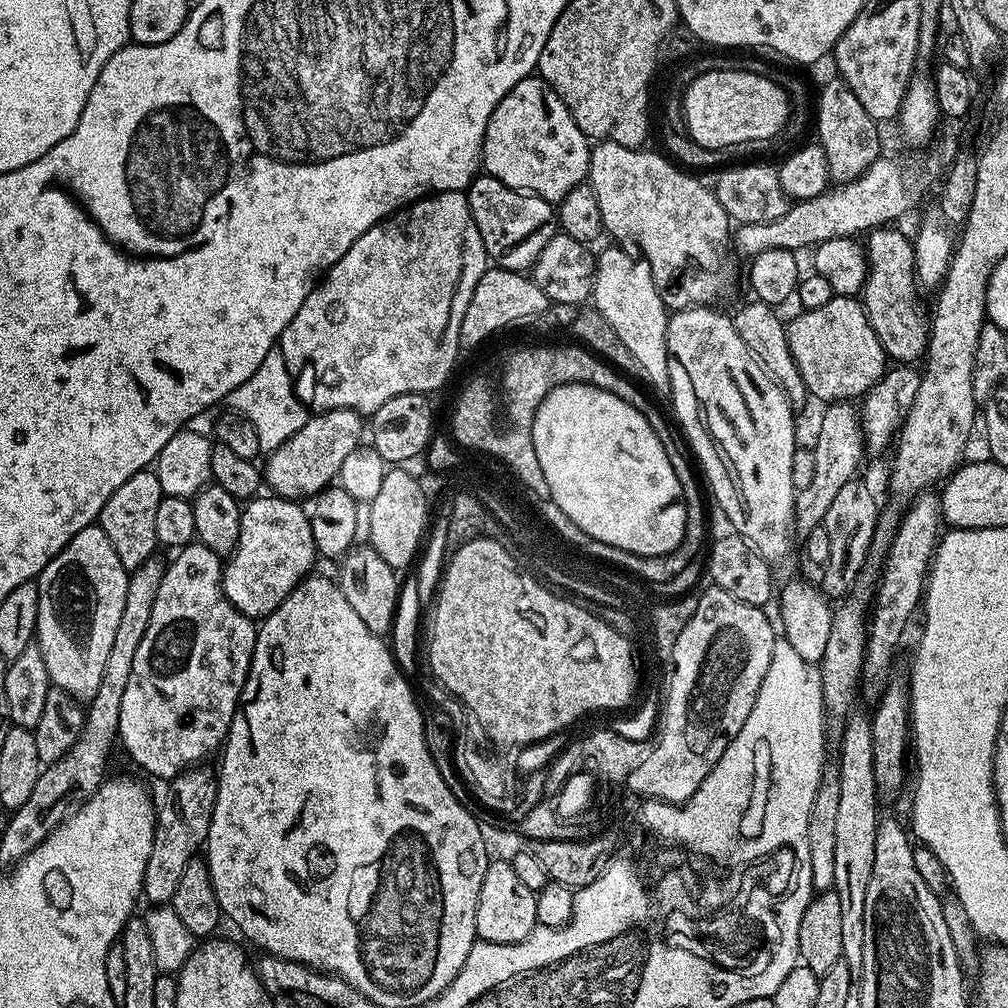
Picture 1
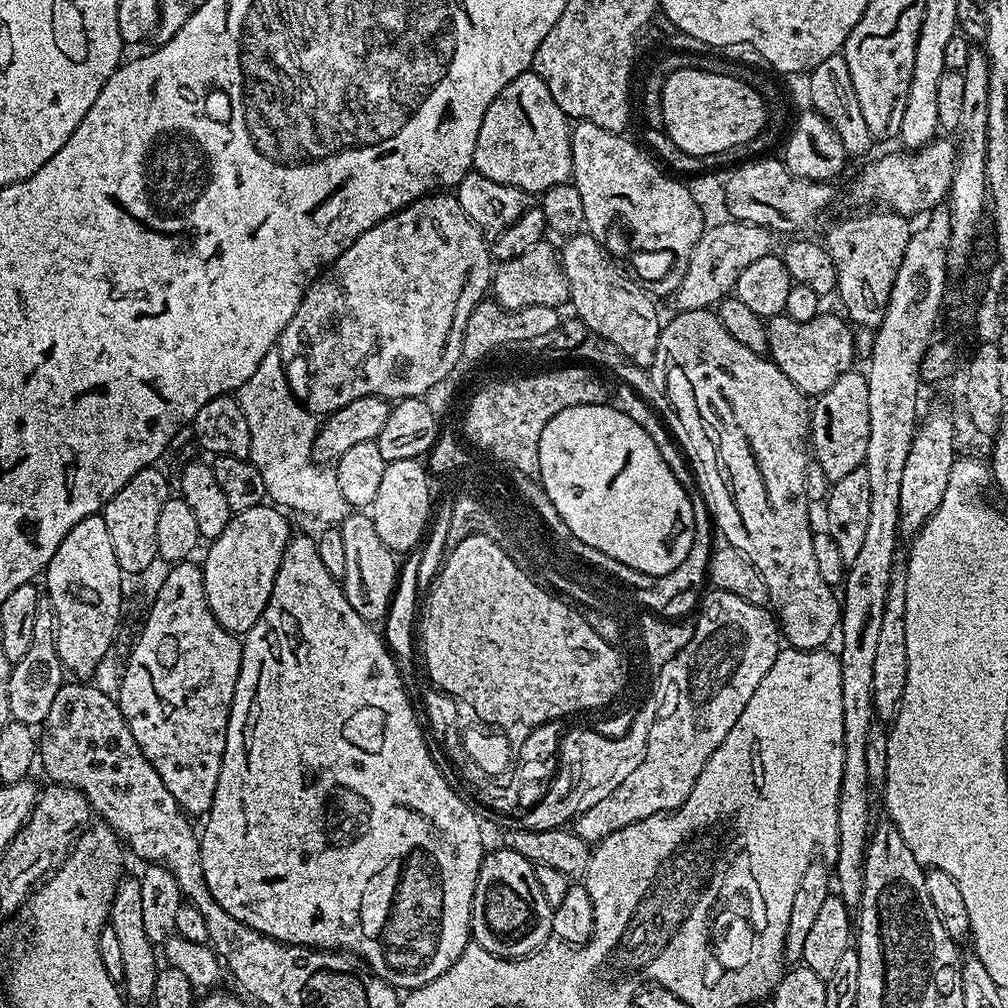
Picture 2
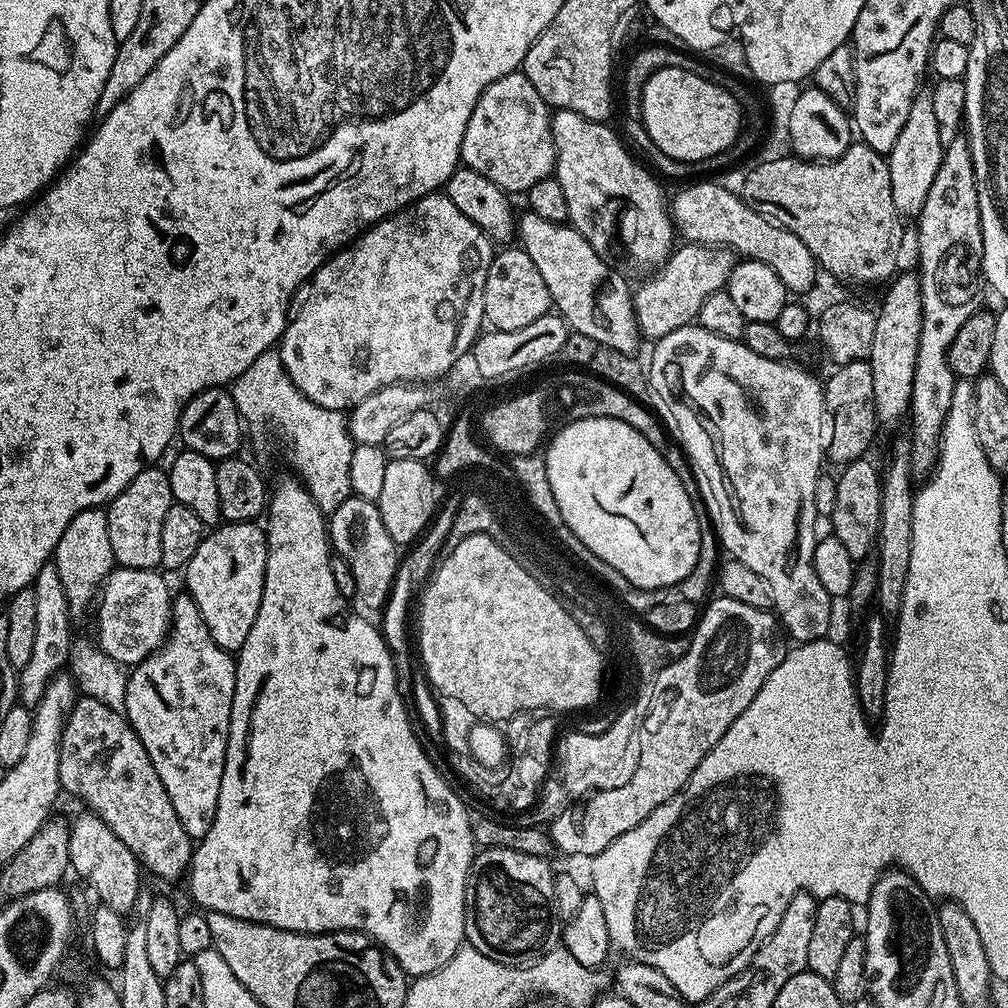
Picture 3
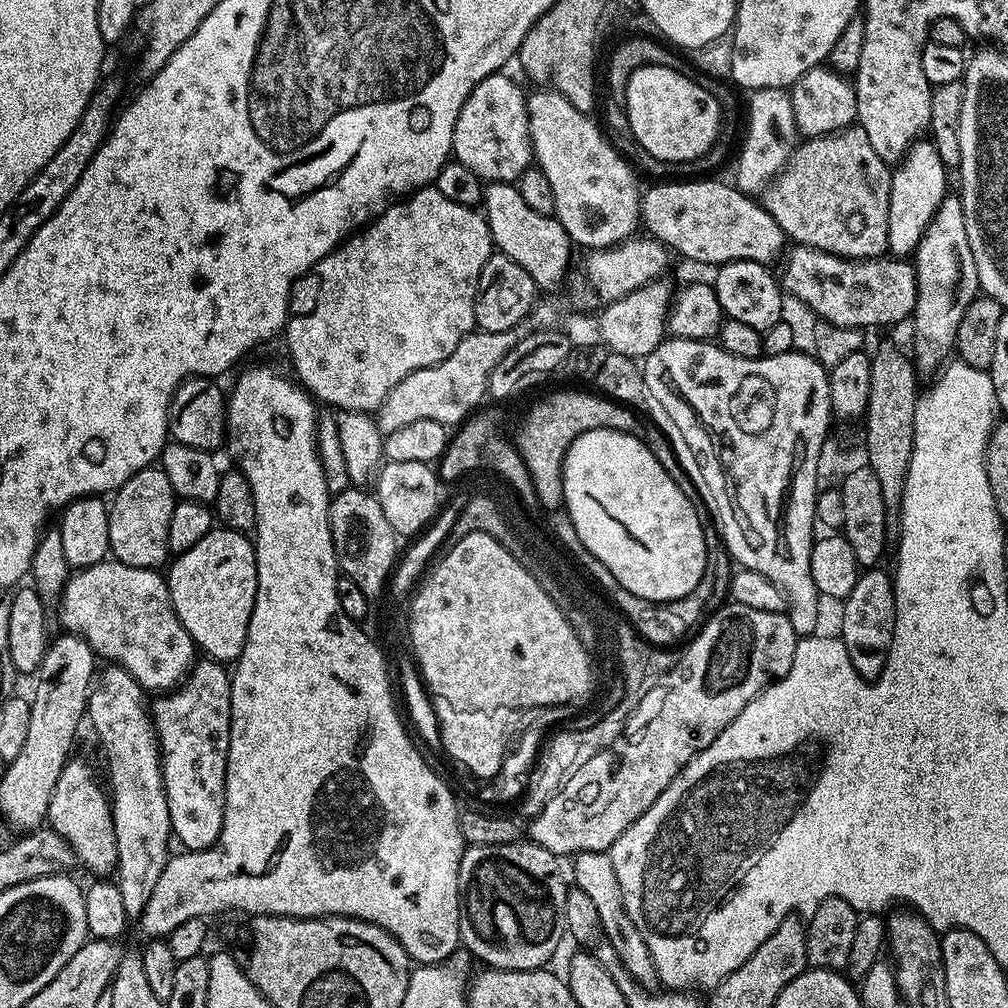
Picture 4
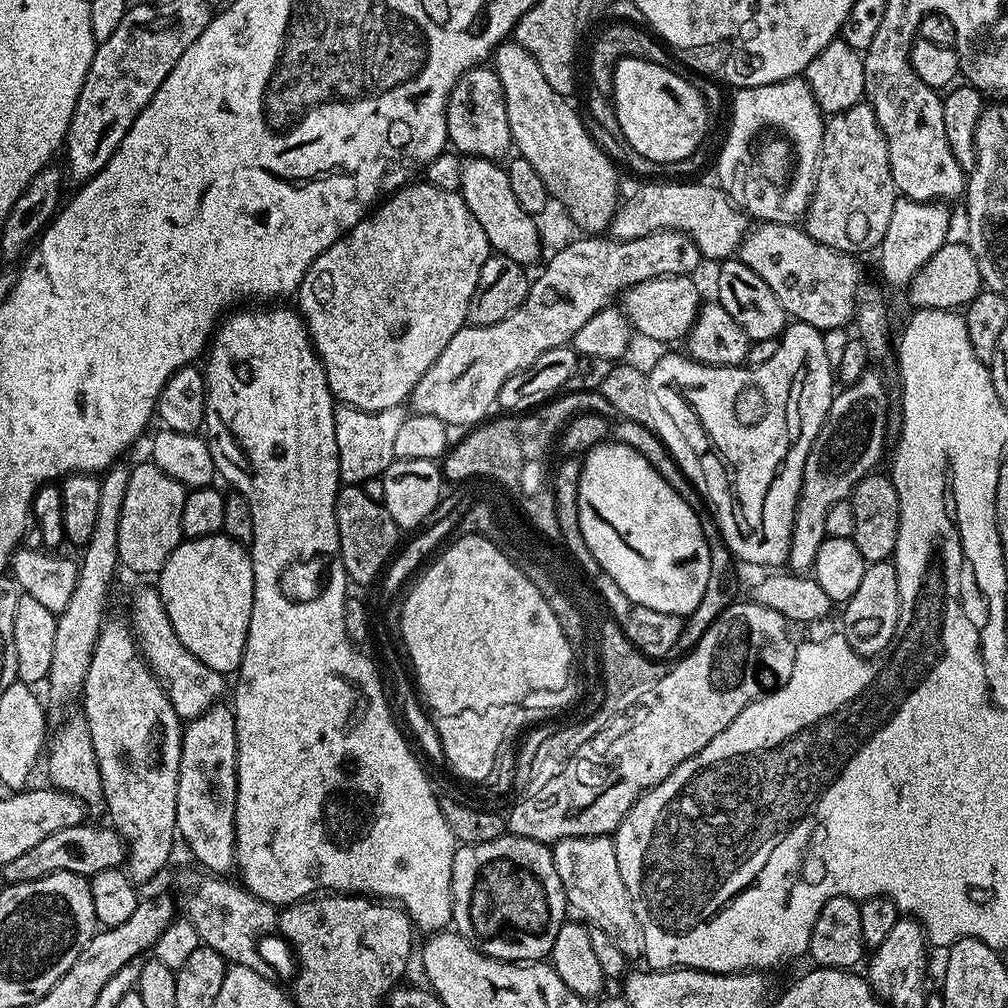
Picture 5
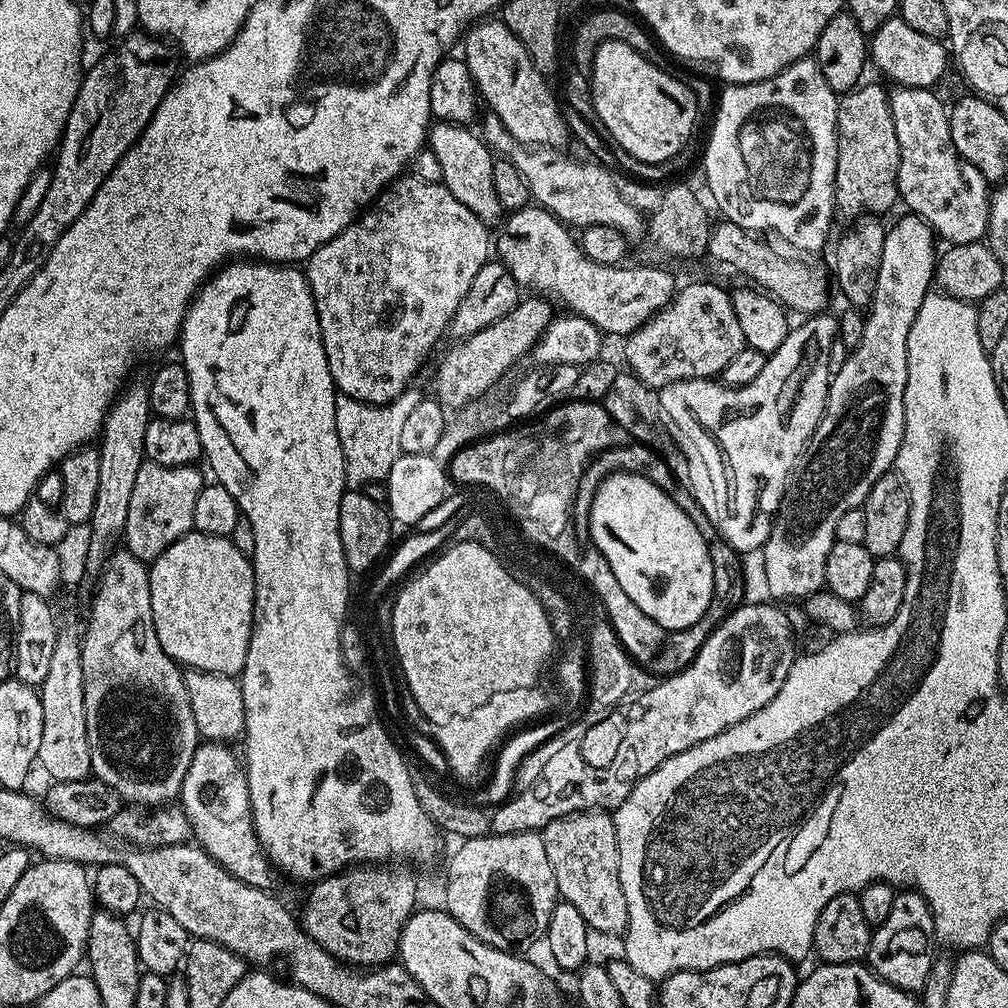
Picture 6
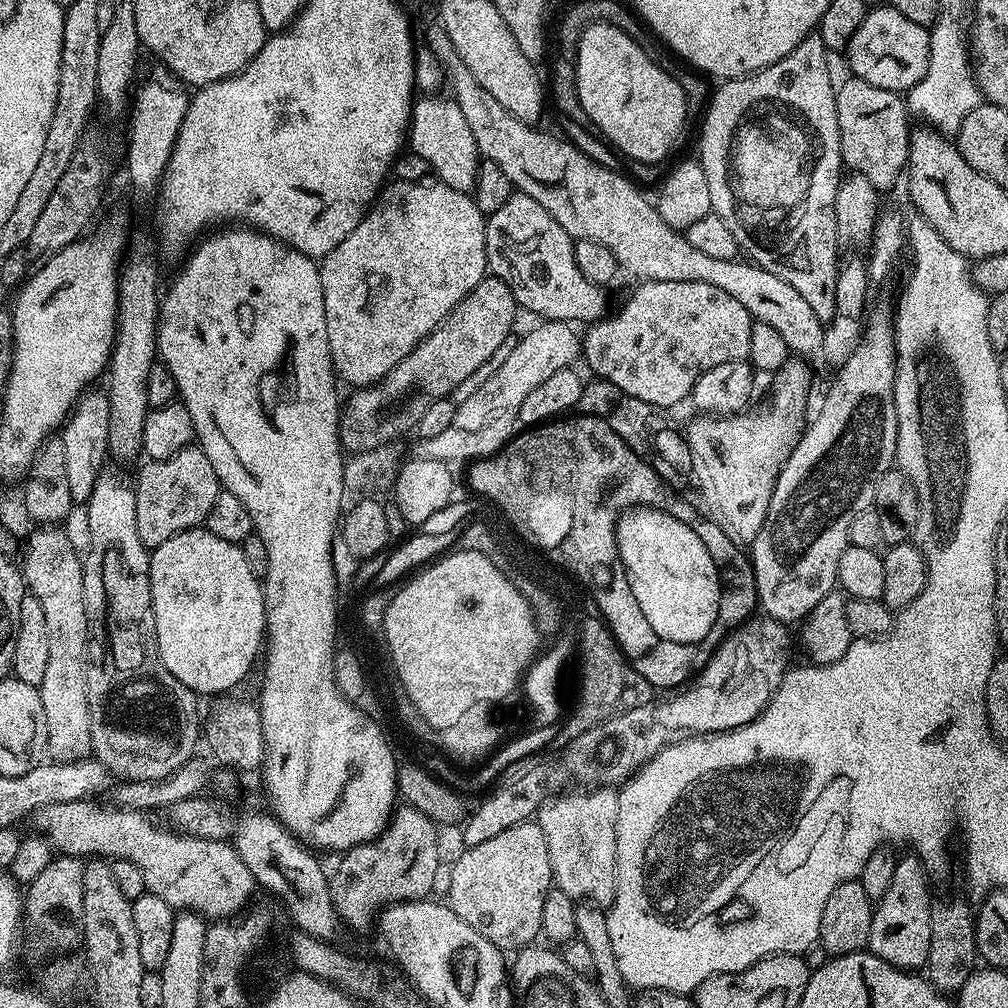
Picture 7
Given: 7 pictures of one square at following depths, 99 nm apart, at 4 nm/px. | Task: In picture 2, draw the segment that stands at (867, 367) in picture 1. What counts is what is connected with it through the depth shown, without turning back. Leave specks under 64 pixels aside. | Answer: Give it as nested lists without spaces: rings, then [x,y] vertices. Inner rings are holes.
[[[781,314],[767,317],[766,323],[767,355],[805,396],[817,398],[823,395],[843,372],[854,368],[852,359],[856,356],[856,340],[852,337],[849,321],[843,315],[821,314],[810,318],[810,322],[794,322],[794,318]]]

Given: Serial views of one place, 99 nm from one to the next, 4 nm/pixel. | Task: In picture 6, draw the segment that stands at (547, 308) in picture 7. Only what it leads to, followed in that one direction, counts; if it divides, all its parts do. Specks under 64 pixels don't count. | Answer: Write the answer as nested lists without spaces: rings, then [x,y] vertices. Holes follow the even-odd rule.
[[[539,206],[519,208],[517,212],[508,212],[506,219],[499,225],[500,237],[495,237],[494,252],[499,263],[505,264],[520,283],[521,289],[539,294],[557,305],[565,304],[569,313],[586,318],[600,328],[601,333],[609,337],[627,338],[637,332],[648,319],[656,315],[672,301],[678,291],[678,283],[664,268],[655,268],[652,264],[640,264],[637,268],[595,264],[579,246],[577,237],[571,236],[569,229],[552,213]]]

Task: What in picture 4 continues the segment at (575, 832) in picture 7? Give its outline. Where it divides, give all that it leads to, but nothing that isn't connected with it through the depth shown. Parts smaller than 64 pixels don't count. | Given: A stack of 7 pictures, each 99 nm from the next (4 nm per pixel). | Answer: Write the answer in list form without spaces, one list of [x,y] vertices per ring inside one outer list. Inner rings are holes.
[[[581,852],[575,857],[574,863],[576,863],[575,887],[586,890],[586,894],[590,894],[590,898],[598,910],[603,935],[620,955],[624,969],[637,984],[641,986],[655,985],[652,983],[658,980],[658,973],[652,961],[650,946],[646,946],[643,931],[638,927],[634,917],[629,914],[628,907],[624,905],[624,896],[620,893],[618,874],[614,870],[611,855],[608,852]]]

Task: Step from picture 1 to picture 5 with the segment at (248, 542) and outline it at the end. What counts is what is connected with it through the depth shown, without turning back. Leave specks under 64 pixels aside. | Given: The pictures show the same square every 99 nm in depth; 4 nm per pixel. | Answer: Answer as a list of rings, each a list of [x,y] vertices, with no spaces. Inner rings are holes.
[[[225,534],[207,536],[197,540],[185,539],[166,558],[166,566],[158,573],[158,591],[170,616],[170,626],[178,634],[178,642],[194,654],[204,667],[221,674],[235,673],[242,662],[244,647],[248,641],[250,614],[254,606],[254,570],[249,549]]]

